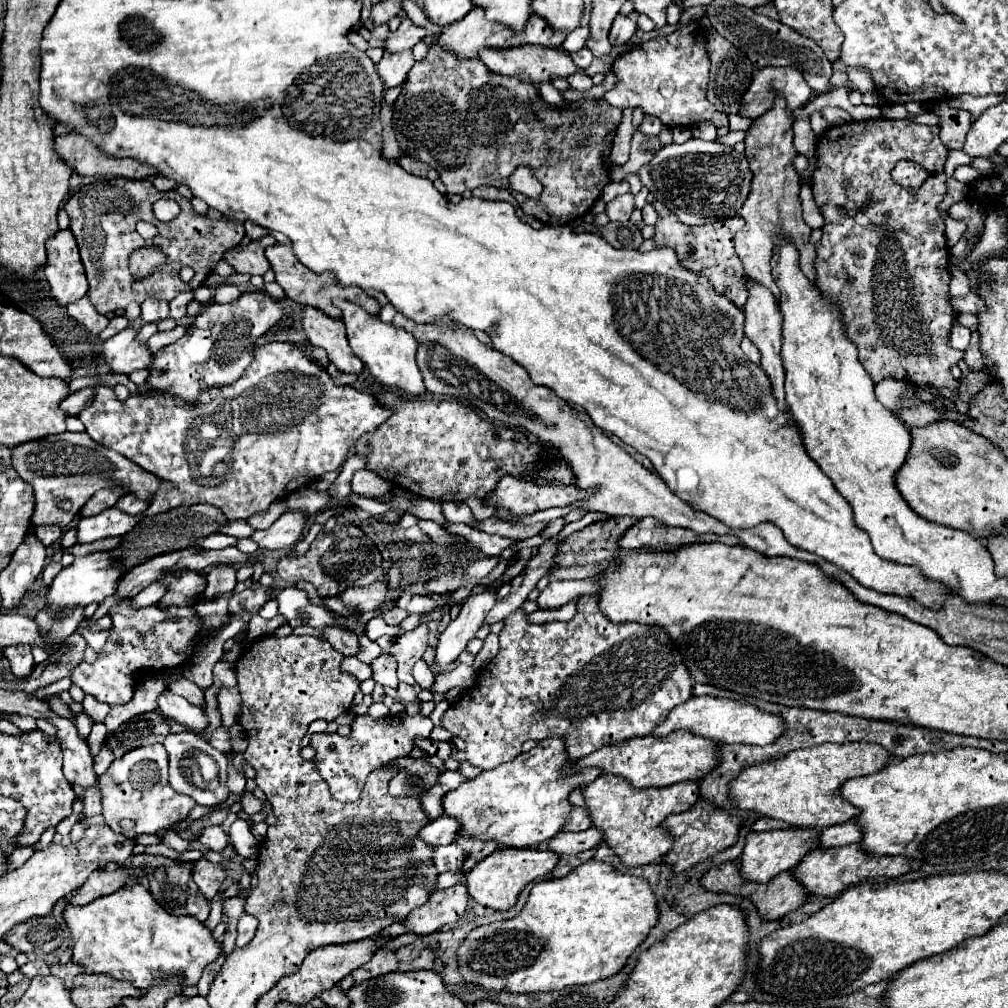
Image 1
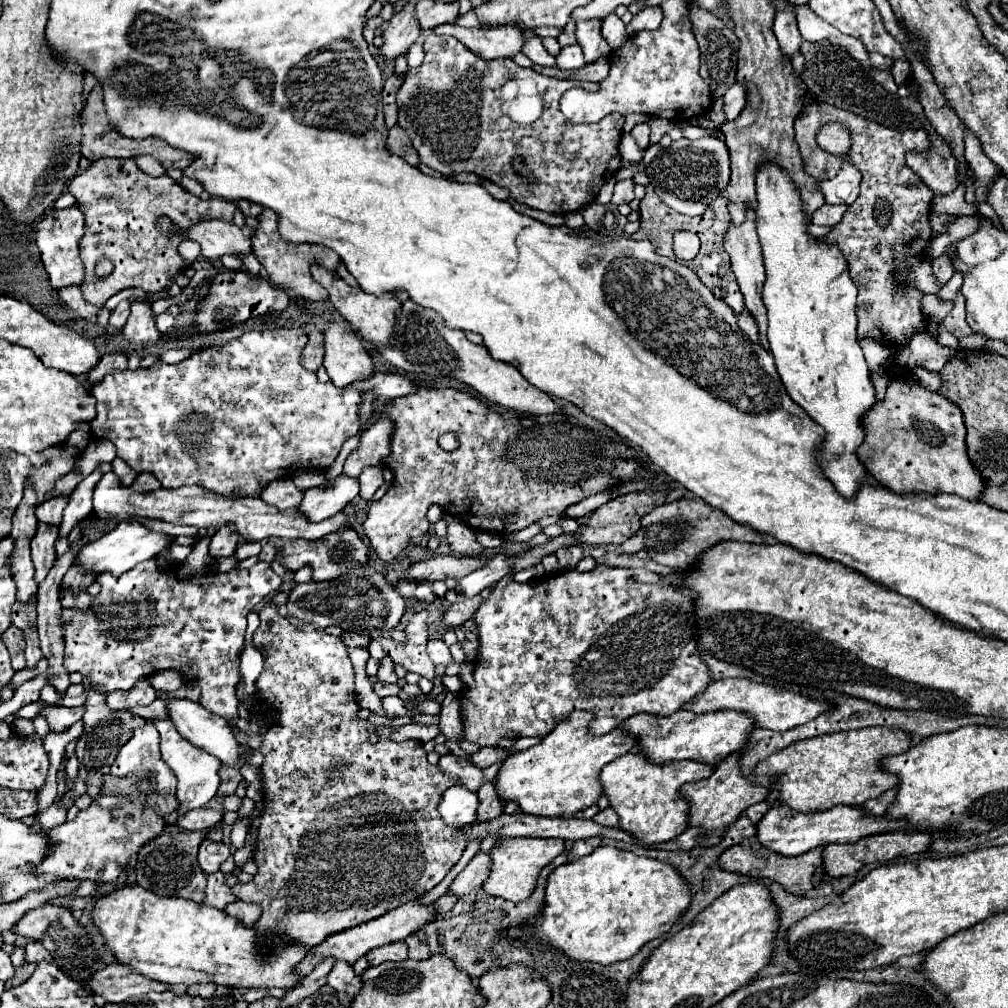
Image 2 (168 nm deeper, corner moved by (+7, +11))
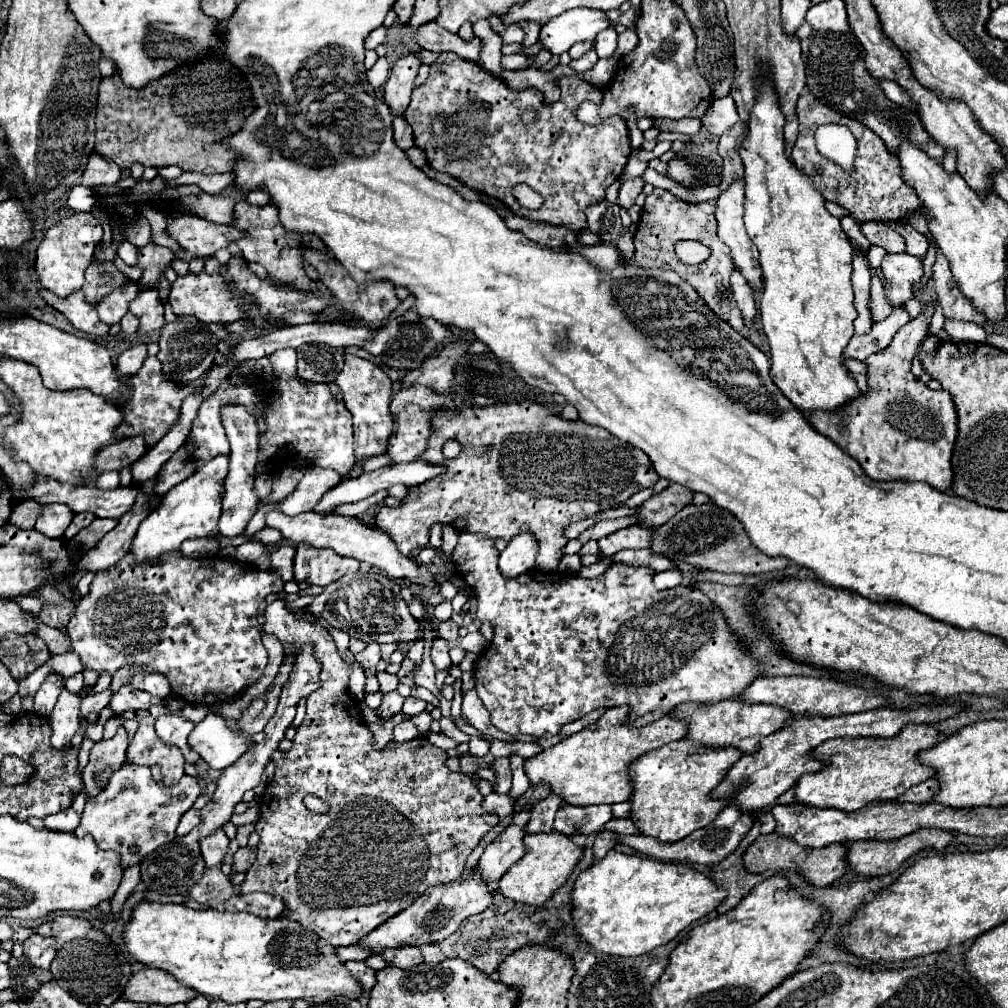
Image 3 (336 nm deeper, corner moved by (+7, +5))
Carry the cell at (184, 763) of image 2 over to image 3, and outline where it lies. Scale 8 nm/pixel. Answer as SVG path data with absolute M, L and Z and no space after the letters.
M181 714L159 716L157 722L155 722L155 730L157 730L159 738L165 740L165 742L177 744L179 750L183 752L185 760L195 764L195 762L199 760L199 756L197 756L197 752L193 752L193 750L189 748L189 742L187 742L187 736L191 734L193 726L195 726L195 724L193 724L191 720L187 720L185 716L181 716Z

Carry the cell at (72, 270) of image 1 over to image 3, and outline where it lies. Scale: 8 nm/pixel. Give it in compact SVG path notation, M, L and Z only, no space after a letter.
M91 212L71 214L69 218L63 218L57 226L47 230L43 242L37 248L37 260L35 260L35 270L41 286L61 298L79 290L83 286L83 274L87 266L93 262L95 246L99 244L101 238L103 238L103 228Z

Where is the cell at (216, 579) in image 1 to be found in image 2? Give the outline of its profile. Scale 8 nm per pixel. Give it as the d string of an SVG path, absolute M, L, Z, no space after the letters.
M233 526L229 528L221 528L213 538L211 538L211 544L209 544L209 556L211 558L223 558L223 556L233 556L235 550L239 546L239 534L235 532Z

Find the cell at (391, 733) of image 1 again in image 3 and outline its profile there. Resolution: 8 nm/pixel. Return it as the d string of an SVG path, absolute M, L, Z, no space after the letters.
M441 718L441 720L439 720L439 726L441 726L441 732L443 732L445 736L449 736L449 738L453 738L453 740L457 740L457 742L469 742L469 740L471 740L471 736L467 736L465 732L461 732L461 730L453 724L451 718Z

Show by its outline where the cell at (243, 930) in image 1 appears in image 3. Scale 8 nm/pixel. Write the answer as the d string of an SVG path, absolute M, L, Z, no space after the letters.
M253 892L253 894L233 894L229 900L225 900L223 908L229 912L251 912L261 918L279 918L285 910L285 904L281 896Z

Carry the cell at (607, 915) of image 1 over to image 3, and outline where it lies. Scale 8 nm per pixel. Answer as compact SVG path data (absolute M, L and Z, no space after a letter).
M611 850L603 860L579 874L573 888L573 924L597 952L615 956L641 956L671 942L691 922L713 912L725 898L725 888L691 866Z

